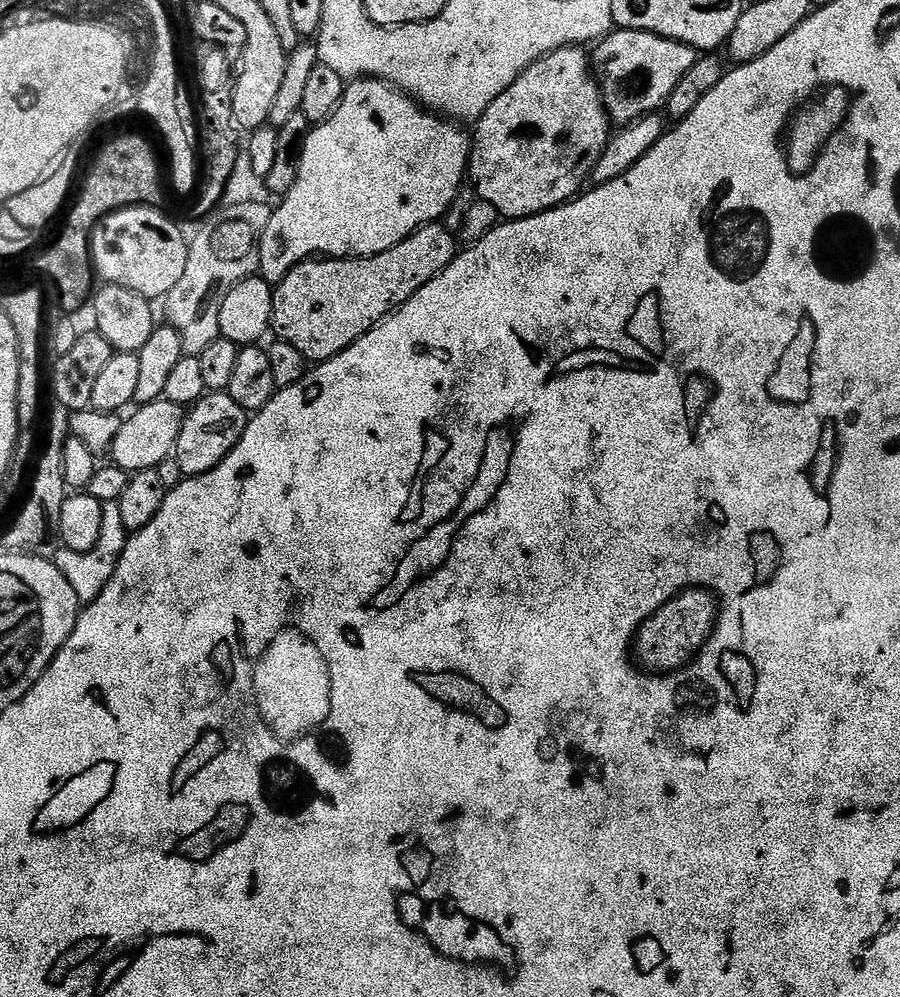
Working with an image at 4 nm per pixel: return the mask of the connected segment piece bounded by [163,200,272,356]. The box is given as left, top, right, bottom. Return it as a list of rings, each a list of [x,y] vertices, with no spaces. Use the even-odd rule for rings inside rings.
[[[248,200],[245,204],[232,204],[229,208],[221,207],[207,217],[208,221],[196,232],[196,237],[191,237],[186,258],[186,270],[182,270],[182,278],[178,278],[174,290],[170,290],[163,301],[164,312],[168,315],[167,323],[180,333],[182,346],[186,356],[199,356],[210,342],[221,339],[218,326],[218,310],[226,298],[226,294],[238,282],[248,276],[257,275],[260,266],[260,243],[262,234],[272,217],[272,208],[269,205],[259,204],[256,200]]]

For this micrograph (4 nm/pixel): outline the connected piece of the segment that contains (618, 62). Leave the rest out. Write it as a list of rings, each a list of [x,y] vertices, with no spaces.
[[[633,28],[609,32],[595,48],[594,75],[604,87],[604,102],[611,123],[616,126],[632,124],[644,116],[659,113],[667,105],[670,94],[674,94],[674,86],[678,86],[686,70],[698,59],[697,49],[689,44]]]

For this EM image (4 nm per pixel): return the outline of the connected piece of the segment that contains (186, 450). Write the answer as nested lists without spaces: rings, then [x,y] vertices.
[[[208,392],[187,409],[184,425],[178,434],[174,458],[185,477],[201,476],[214,470],[238,446],[242,434],[248,429],[250,416],[227,392]]]

